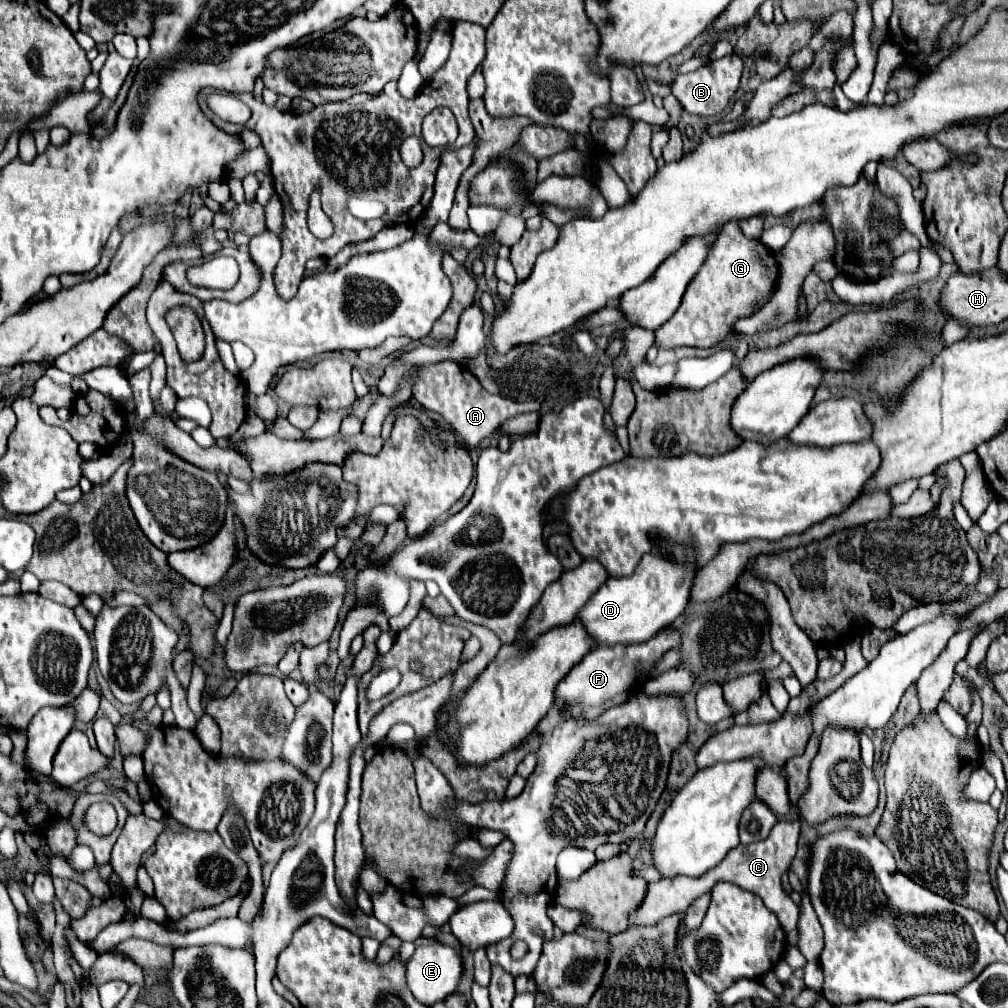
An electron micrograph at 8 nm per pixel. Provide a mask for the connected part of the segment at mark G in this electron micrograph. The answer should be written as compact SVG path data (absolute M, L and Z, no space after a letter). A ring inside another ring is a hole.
M727 222L719 234L719 240L713 244L707 262L687 286L679 310L655 332L655 344L661 348L709 348L723 342L731 330L731 324L743 316L749 316L755 302L769 298L769 294L775 290L779 276L775 264L775 256L767 246L763 246L759 240L745 238L737 222Z

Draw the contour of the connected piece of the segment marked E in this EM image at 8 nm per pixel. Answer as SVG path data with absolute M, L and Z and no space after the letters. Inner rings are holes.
M431 944L431 946L419 946L411 960L407 962L407 986L413 992L413 996L427 1004L433 1006L435 1002L441 1002L447 998L447 994L453 994L463 978L463 956L445 944Z

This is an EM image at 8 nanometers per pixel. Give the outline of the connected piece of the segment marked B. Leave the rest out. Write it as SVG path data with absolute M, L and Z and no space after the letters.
M731 54L731 56L723 56L719 60L713 60L707 66L697 68L695 72L689 72L685 76L677 76L671 92L683 104L683 108L689 114L697 114L697 116L715 116L719 112L725 110L727 102L731 100L731 96L735 94L735 90L739 88L739 80L743 74L743 60L739 54Z

